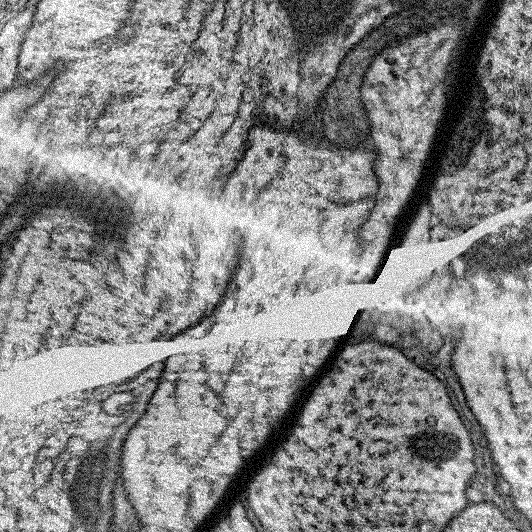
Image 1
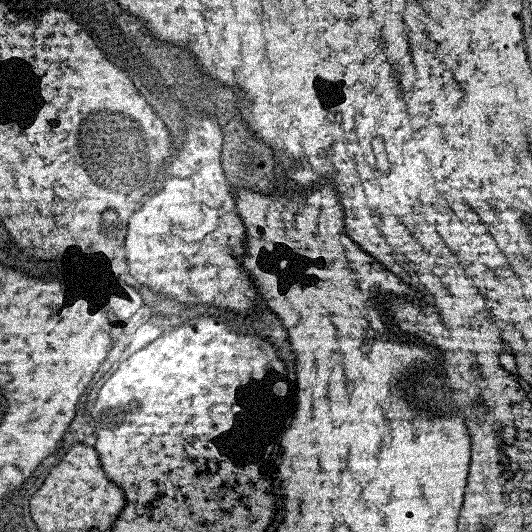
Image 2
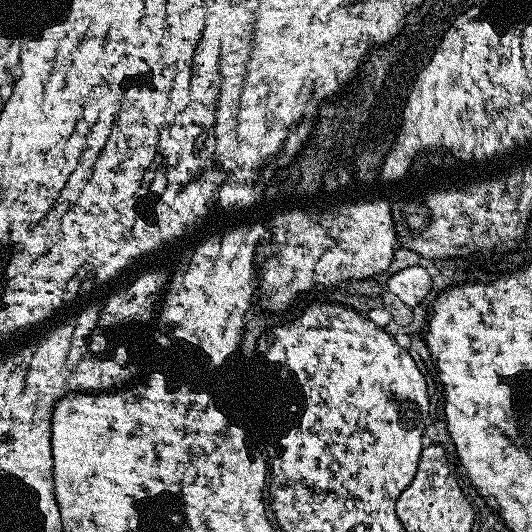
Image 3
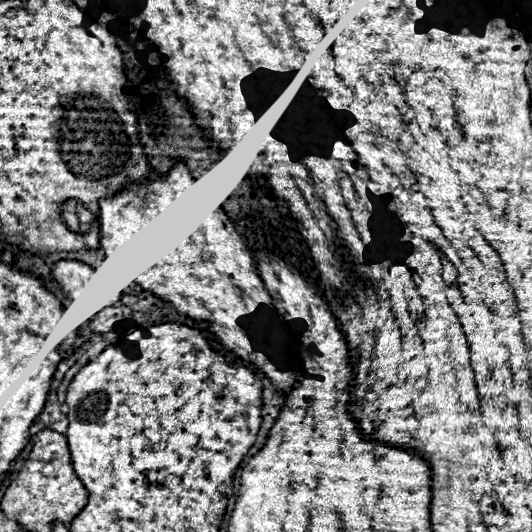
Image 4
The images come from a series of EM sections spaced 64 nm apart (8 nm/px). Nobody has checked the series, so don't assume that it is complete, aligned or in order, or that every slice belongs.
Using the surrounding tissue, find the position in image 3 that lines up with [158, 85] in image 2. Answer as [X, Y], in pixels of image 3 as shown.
[388, 93]

